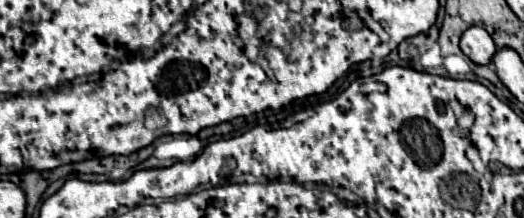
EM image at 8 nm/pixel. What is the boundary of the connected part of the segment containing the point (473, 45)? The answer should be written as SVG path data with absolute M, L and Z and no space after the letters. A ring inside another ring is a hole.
M470 26L460 38L460 50L476 64L490 64L496 52L496 44L484 28Z

